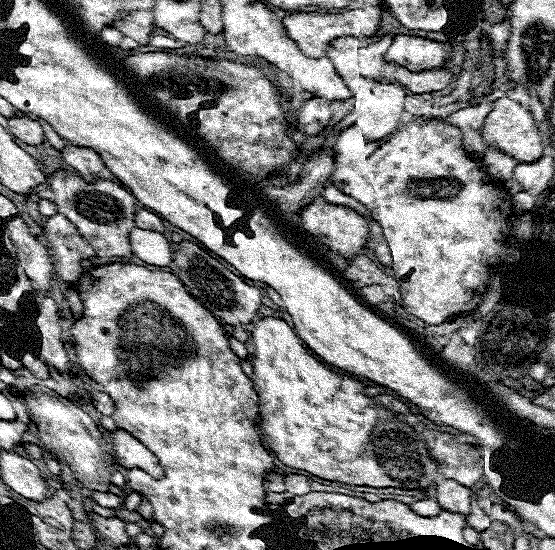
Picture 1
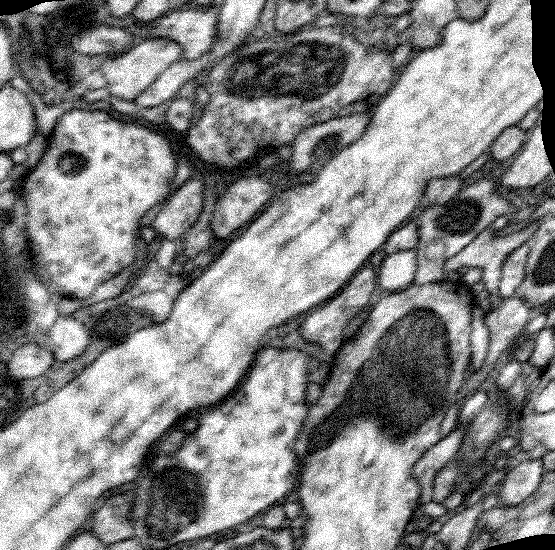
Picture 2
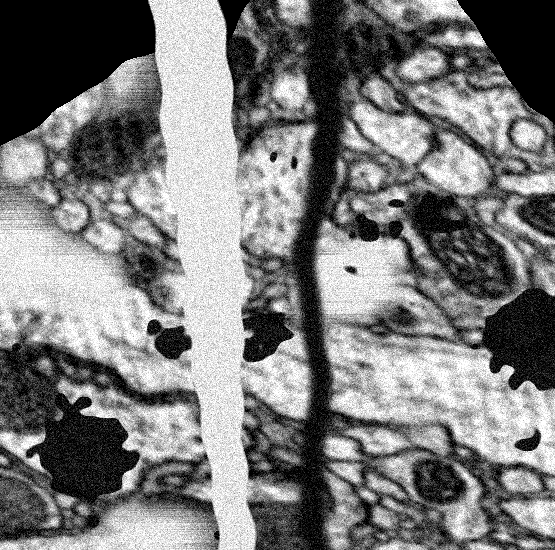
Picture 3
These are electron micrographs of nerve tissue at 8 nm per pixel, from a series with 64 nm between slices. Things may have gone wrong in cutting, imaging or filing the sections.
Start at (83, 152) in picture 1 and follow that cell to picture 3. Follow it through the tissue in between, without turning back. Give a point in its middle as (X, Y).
(432, 438)

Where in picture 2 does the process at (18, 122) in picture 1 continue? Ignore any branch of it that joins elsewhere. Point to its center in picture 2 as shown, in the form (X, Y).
(507, 145)

